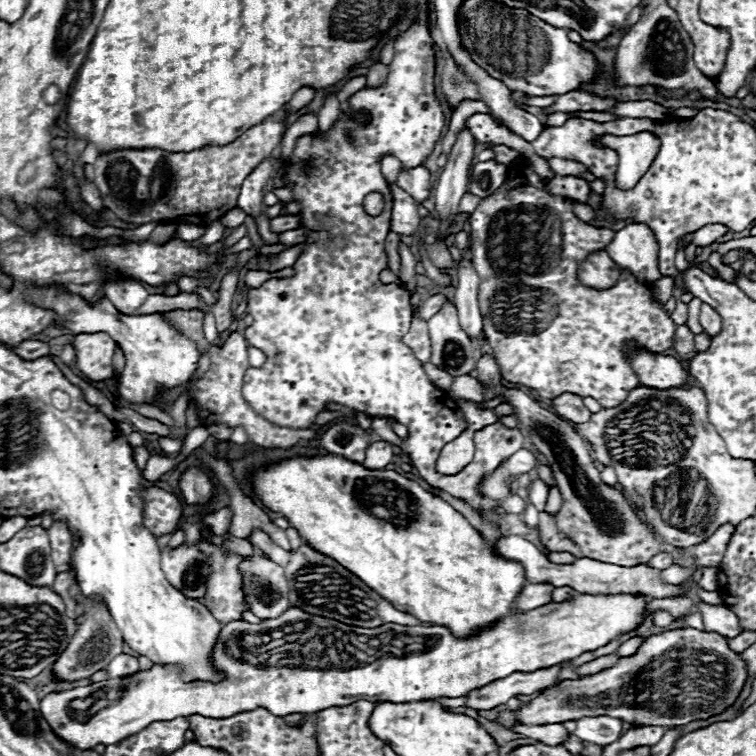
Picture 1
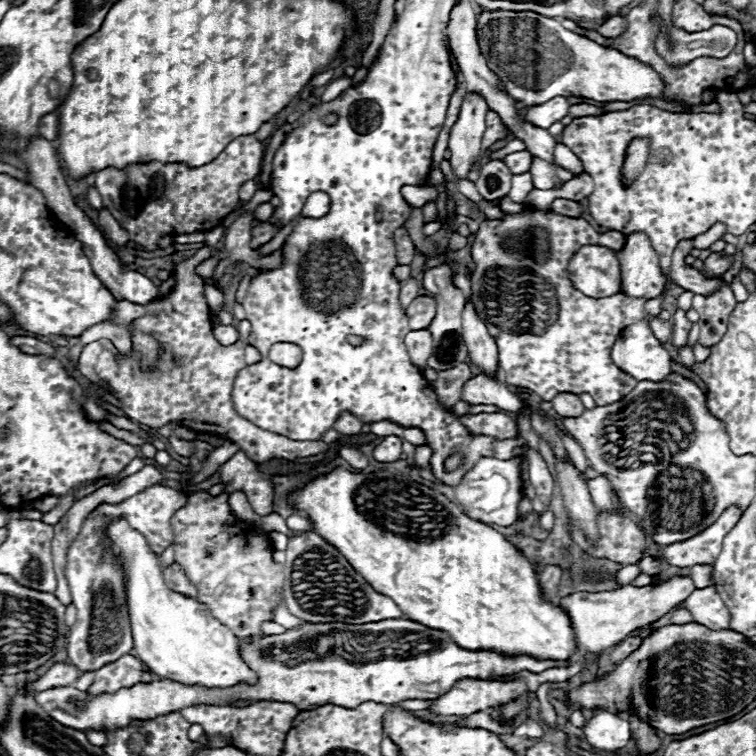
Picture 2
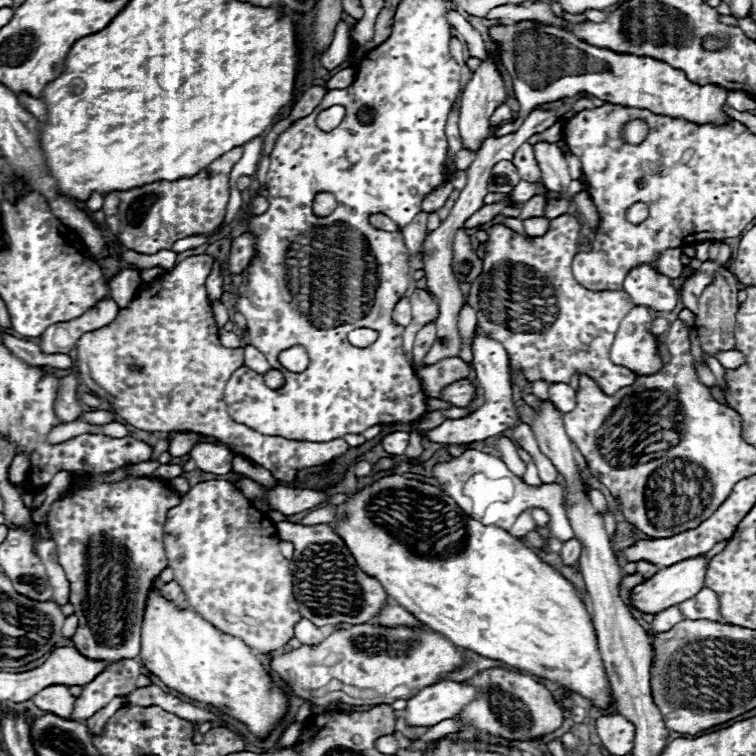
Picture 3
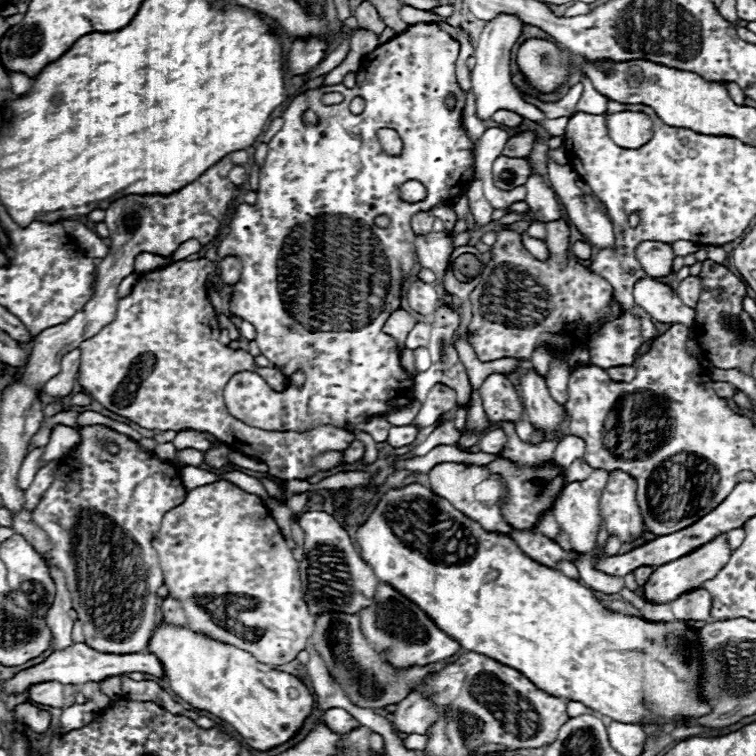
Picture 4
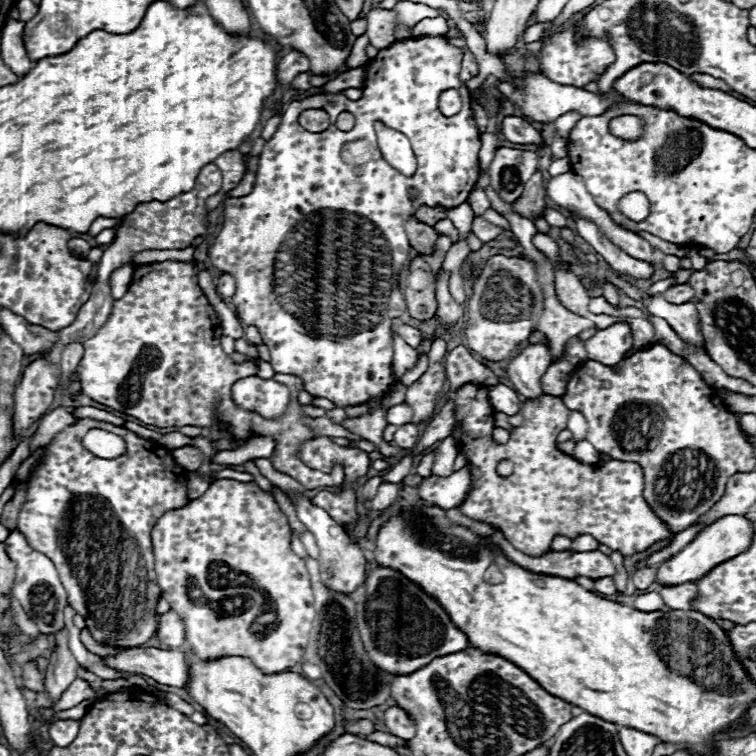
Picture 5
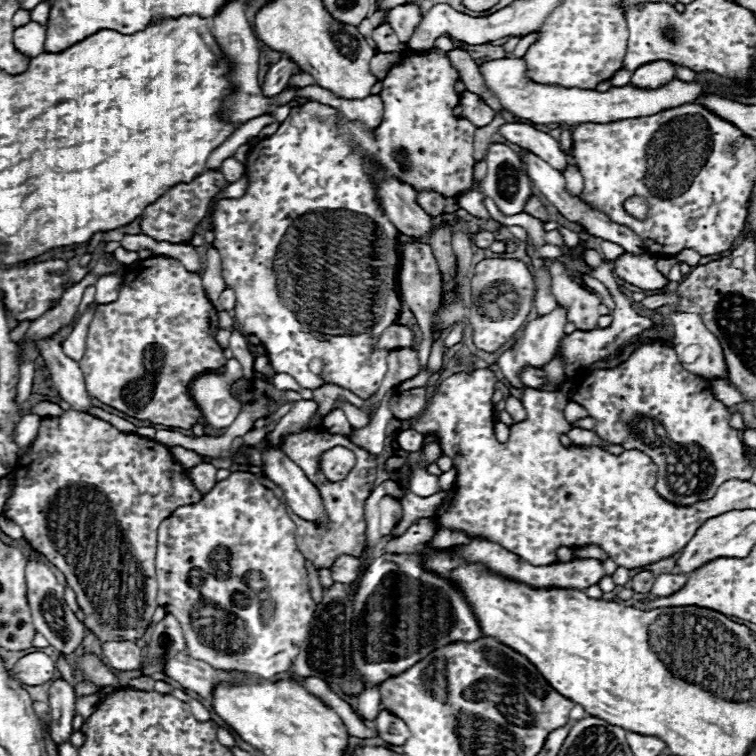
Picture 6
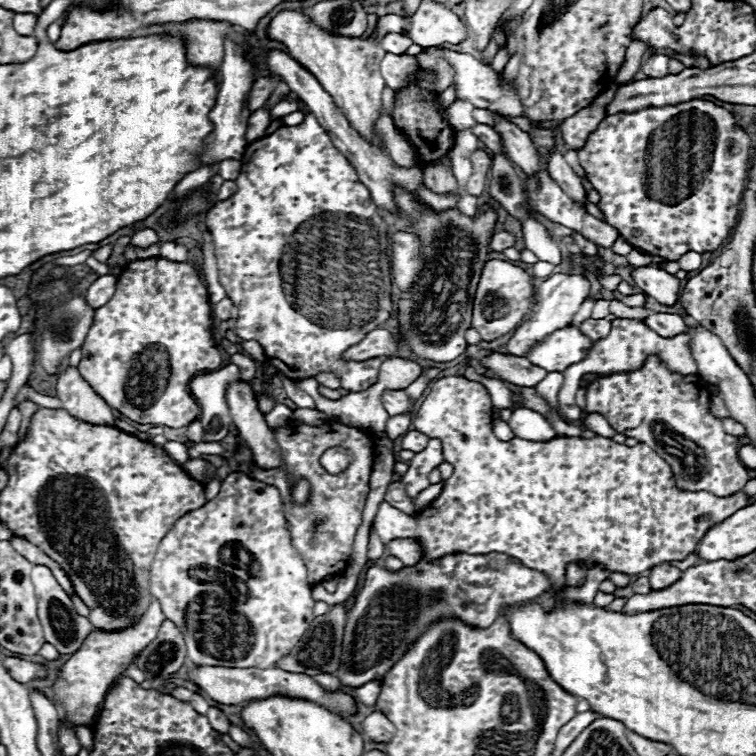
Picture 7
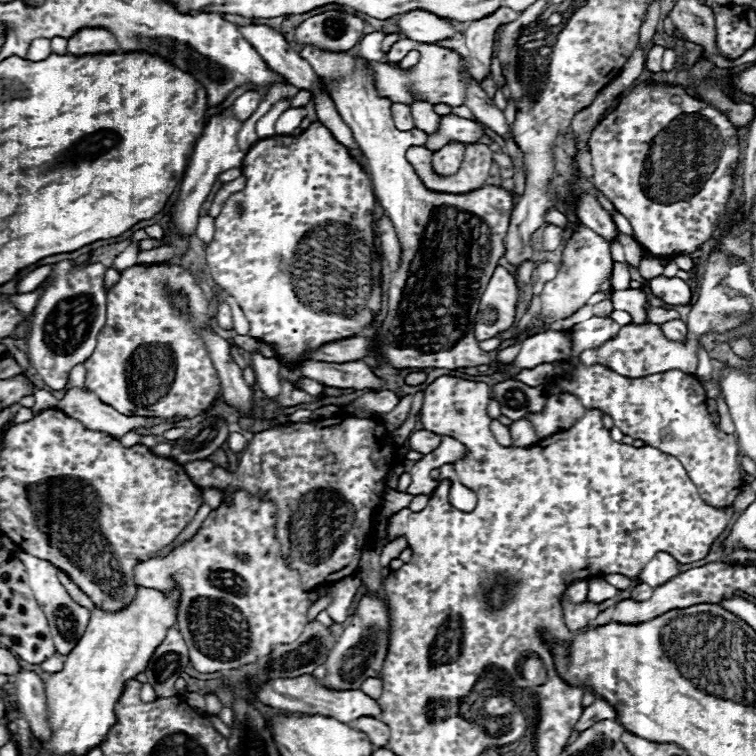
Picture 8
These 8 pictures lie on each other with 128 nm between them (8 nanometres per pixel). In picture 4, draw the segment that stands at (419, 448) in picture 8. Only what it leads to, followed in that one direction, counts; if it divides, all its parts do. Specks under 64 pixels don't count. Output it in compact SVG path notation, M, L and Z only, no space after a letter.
M392 426L390 428L390 434L388 434L388 444L392 448L402 448L402 446L408 446L408 444L414 444L418 436L418 428L416 426Z

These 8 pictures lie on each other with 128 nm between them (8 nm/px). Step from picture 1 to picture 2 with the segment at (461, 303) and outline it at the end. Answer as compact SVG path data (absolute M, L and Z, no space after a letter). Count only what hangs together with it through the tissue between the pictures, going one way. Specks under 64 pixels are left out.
M468 302L462 314L462 336L466 340L468 352L470 352L470 360L488 374L496 376L496 368L498 368L498 346L494 342L494 338L488 334L488 328L482 324L482 320L478 318L474 306Z

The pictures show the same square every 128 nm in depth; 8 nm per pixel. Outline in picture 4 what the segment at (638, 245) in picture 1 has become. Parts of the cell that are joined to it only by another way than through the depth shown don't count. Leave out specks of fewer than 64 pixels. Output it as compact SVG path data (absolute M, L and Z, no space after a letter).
M642 278L636 282L634 302L646 310L654 322L684 324L690 330L696 318L696 310L684 306L672 286L666 286L652 278Z

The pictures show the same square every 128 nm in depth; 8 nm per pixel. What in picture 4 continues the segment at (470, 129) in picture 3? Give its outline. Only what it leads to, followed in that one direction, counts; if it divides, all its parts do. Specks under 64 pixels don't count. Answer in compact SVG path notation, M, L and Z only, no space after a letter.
M498 14L494 20L488 20L484 24L484 30L478 38L478 46L474 52L476 66L472 70L472 90L476 92L476 112L480 118L490 118L496 110L512 110L512 112L518 112L520 116L536 122L538 126L542 126L550 136L564 136L566 124L568 124L566 116L548 120L536 106L524 102L520 98L520 94L516 92L516 88L512 86L512 80L510 80L512 46L518 42L518 38L522 34L522 26L524 26L524 22L512 14Z

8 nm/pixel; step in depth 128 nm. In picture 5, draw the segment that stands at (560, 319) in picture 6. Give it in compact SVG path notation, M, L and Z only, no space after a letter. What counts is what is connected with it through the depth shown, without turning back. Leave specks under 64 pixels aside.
M526 344L506 368L512 388L524 398L538 398L542 394L540 376L546 372L550 362L550 344Z

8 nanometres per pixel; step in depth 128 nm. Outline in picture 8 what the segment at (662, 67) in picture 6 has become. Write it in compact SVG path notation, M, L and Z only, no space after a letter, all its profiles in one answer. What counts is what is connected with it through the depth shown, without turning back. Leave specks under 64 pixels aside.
M652 46L646 54L646 68L652 72L660 72L660 62L662 62L662 54L664 54L664 46Z

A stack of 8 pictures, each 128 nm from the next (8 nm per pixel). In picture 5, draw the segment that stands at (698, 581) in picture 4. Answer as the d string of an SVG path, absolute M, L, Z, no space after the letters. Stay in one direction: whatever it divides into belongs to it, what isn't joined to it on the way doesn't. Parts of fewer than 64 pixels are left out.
M726 514L722 518L718 518L714 524L706 526L682 552L678 552L676 556L668 558L664 564L660 564L658 568L658 582L664 586L676 586L676 584L684 584L684 582L694 582L698 578L702 578L704 574L708 574L708 570L712 570L714 566L746 552L752 544L754 538L754 522L740 516L740 514Z

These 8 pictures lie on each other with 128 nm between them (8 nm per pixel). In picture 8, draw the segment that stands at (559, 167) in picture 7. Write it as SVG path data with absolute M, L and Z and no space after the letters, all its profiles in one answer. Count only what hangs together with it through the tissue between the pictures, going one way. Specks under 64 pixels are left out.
M580 192L576 198L578 198L576 216L580 218L580 222L586 228L590 228L596 234L600 234L602 238L606 238L608 242L610 240L618 240L616 224L612 220L612 216L598 204L598 200L592 194L588 194L588 192Z

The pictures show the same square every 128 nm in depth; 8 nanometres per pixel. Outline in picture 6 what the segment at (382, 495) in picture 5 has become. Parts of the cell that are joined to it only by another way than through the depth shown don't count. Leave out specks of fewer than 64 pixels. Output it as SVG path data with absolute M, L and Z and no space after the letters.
M384 496L378 502L380 508L380 534L388 536L392 528L402 520L402 504L392 496Z

